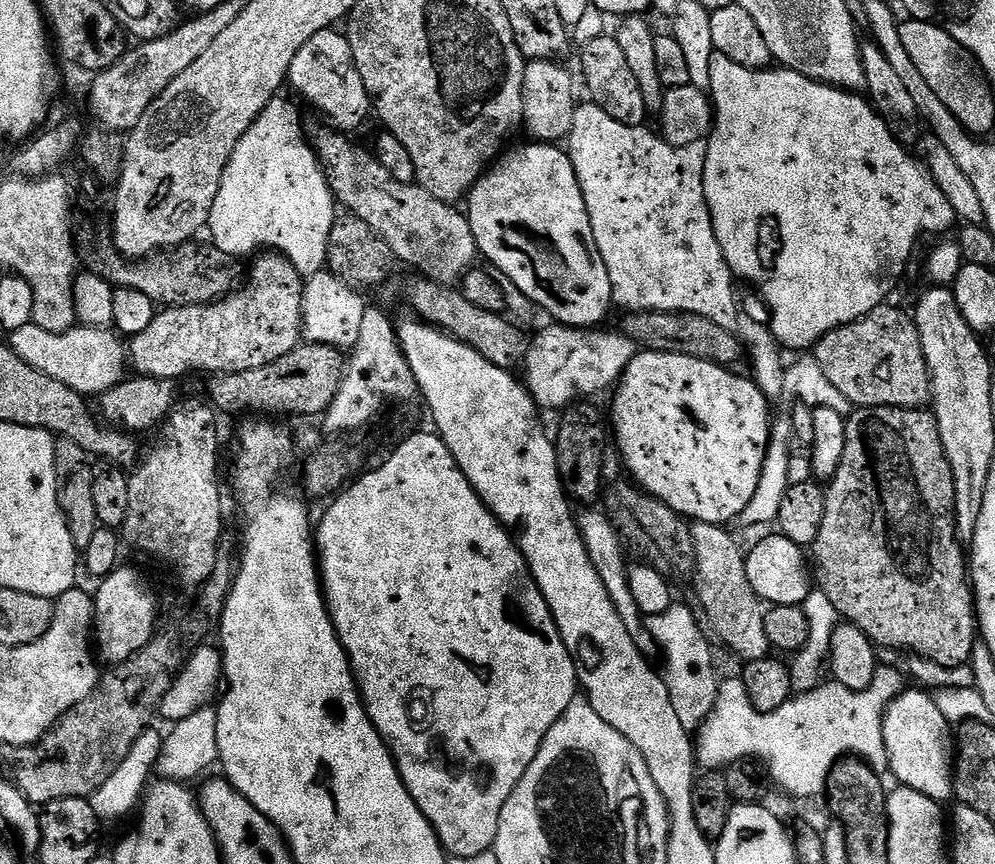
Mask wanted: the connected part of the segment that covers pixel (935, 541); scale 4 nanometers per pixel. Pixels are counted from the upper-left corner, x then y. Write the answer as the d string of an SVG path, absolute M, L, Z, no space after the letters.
M856 408L847 417L846 450L842 450L842 462L838 470L827 481L824 497L826 498L826 518L822 518L822 530L818 530L818 538L810 545L812 564L816 567L815 587L830 602L834 602L834 610L847 623L858 626L862 634L866 634L877 649L893 648L901 654L929 660L943 668L957 668L969 663L972 651L978 643L978 617L974 588L970 583L970 566L966 561L966 548L956 533L956 507L954 506L954 474L950 470L950 462L946 458L946 450L942 450L942 438L938 430L938 422L931 411L924 408Z

